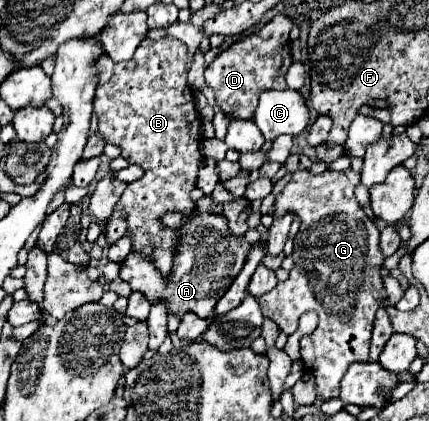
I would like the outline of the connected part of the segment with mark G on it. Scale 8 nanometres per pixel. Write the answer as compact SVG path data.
M326 169L318 175L310 171L292 173L290 183L276 197L274 217L280 217L282 213L292 211L302 221L300 231L294 237L292 257L296 263L290 271L290 277L284 283L278 283L272 291L264 293L258 299L262 305L264 317L272 319L280 327L280 331L286 335L292 335L298 329L298 319L302 313L306 311L318 313L320 325L312 335L300 339L300 353L302 353L304 367L316 379L316 397L322 401L328 401L340 395L340 381L348 371L348 365L368 363L368 347L370 347L374 317L378 307L388 299L388 293L380 277L380 267L384 263L384 255L380 253L380 231L358 205L354 197L356 183L360 183L360 173L352 169L346 169L346 171Z

